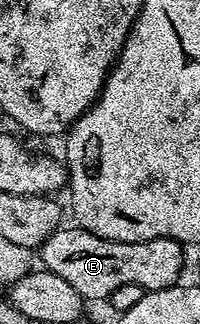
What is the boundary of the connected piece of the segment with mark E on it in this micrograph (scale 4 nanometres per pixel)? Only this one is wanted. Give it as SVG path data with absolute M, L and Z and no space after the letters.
M60 227L41 247L42 268L53 275L61 275L65 283L82 295L84 302L106 302L117 291L117 287L136 285L145 291L167 289L176 284L183 273L184 246L169 239L149 239L137 243L106 241L93 235L88 229Z

